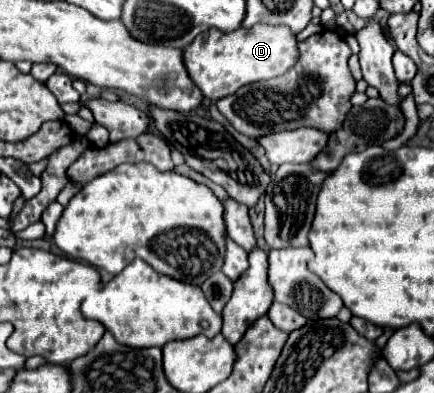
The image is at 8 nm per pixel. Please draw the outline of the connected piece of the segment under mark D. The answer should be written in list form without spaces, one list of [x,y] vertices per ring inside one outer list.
[[[269,24],[237,28],[235,32],[209,28],[183,50],[183,64],[187,68],[187,74],[209,100],[221,100],[227,94],[235,94],[245,84],[281,76],[297,62],[297,58],[299,50],[293,32],[287,26]]]

